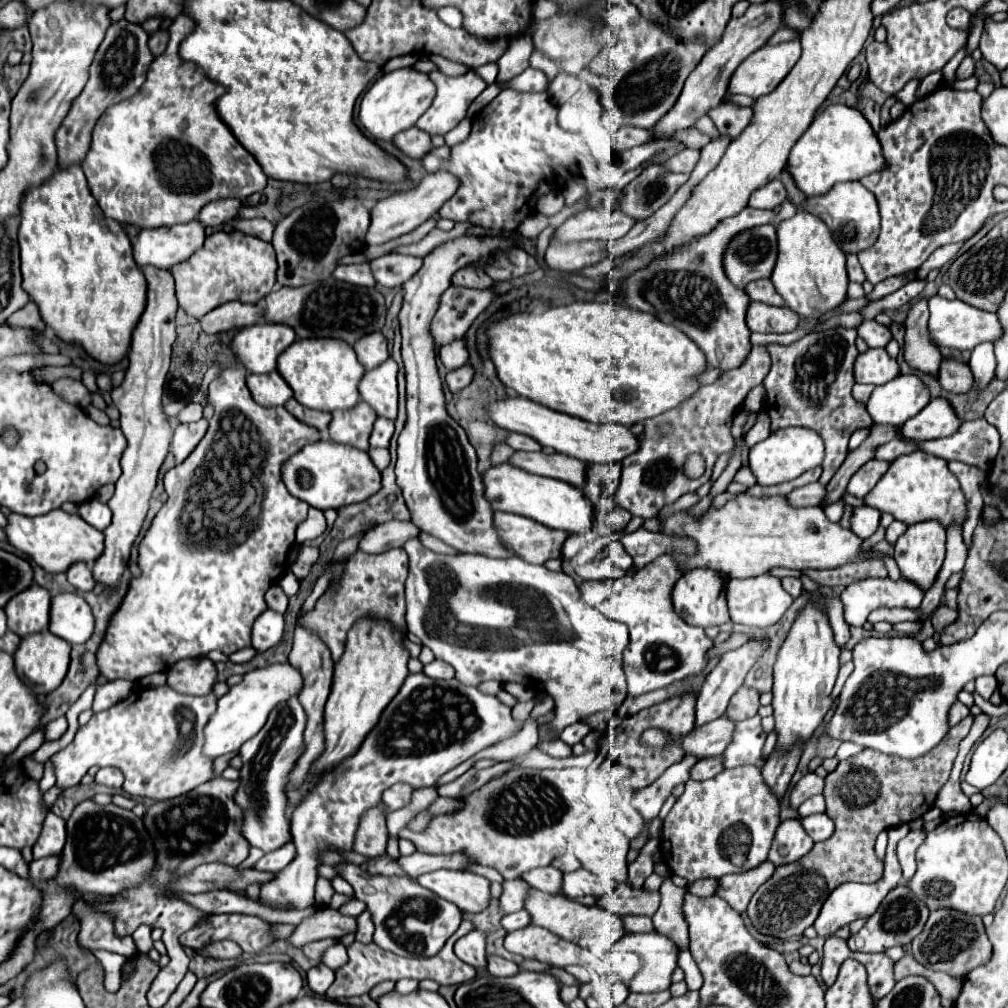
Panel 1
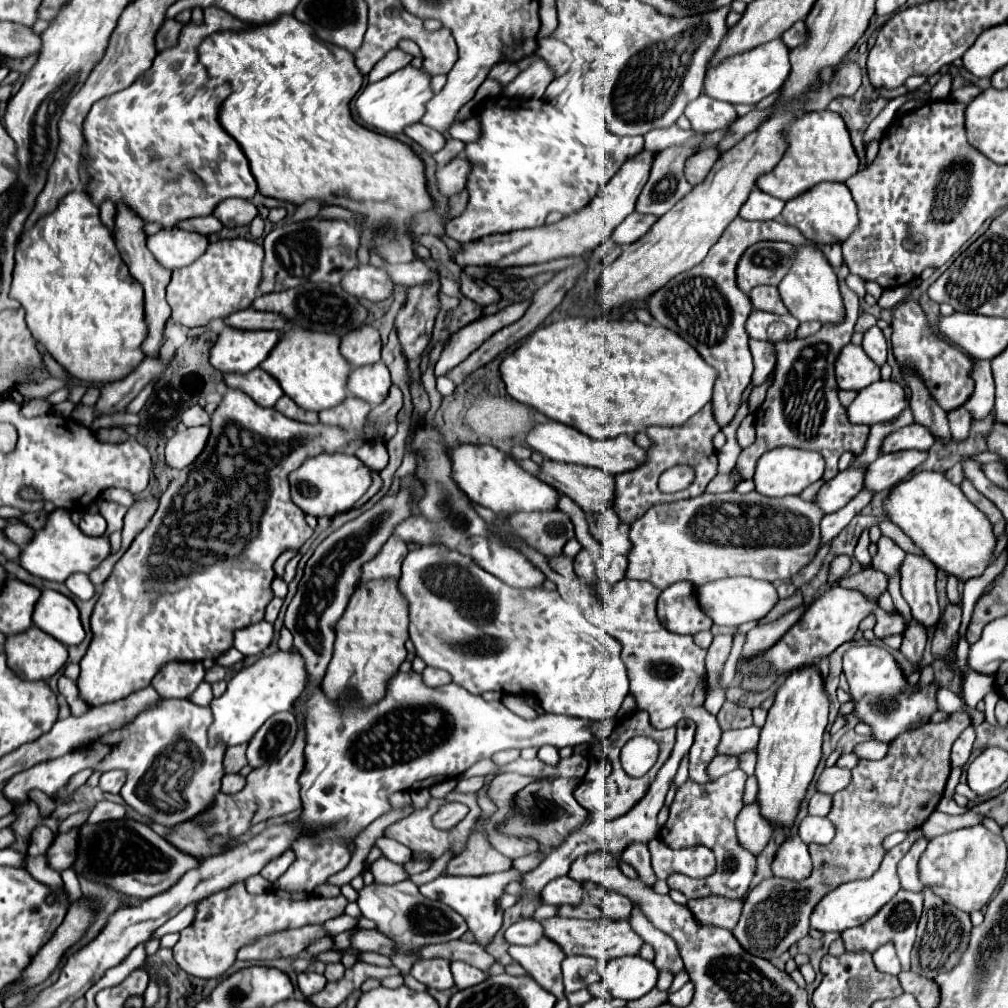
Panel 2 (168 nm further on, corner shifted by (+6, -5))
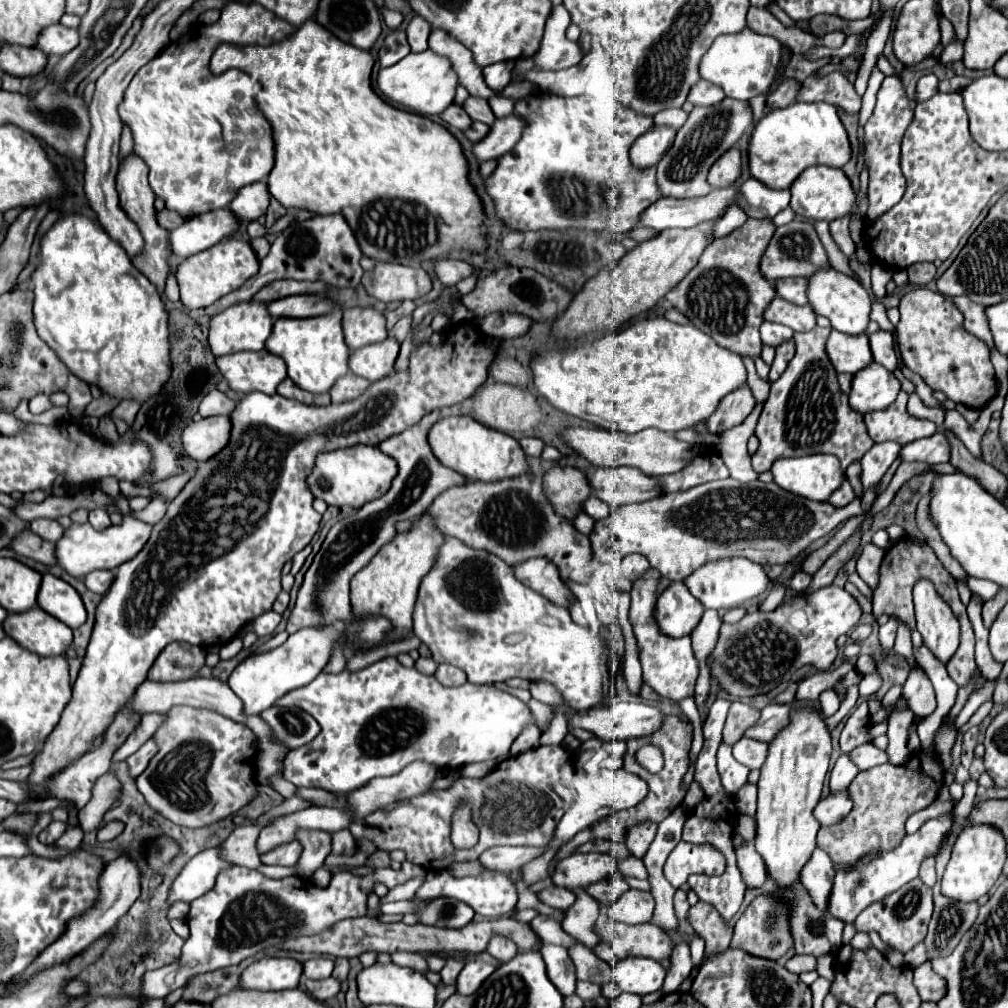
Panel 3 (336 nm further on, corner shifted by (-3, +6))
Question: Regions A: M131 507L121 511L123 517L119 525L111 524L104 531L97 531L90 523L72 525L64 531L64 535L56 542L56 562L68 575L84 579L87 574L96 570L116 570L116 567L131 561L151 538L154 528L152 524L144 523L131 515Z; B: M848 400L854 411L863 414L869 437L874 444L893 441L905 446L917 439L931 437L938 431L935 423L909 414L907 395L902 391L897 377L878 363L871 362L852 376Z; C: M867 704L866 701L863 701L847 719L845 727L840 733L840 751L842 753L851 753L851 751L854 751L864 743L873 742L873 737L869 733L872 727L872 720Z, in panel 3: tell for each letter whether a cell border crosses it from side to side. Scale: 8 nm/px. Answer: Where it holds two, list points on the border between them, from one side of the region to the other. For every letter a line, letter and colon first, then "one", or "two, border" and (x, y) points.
A: one
B: two, border (901, 391), (886, 407), (863, 414)
C: one

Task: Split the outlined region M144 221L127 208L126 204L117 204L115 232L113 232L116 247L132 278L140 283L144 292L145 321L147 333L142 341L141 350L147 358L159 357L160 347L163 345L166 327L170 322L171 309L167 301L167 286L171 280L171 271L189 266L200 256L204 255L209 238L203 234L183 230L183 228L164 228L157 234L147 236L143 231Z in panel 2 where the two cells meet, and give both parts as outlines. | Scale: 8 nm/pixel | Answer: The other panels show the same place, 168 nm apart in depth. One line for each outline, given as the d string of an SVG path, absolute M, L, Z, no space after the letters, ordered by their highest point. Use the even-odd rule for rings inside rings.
M117 204L117 213L115 219L115 232L113 232L116 247L132 278L140 283L144 292L145 321L147 324L147 333L145 340L142 341L141 350L147 358L159 357L160 347L163 345L166 327L170 322L171 309L167 301L167 286L171 280L171 270L163 268L152 253L146 247L147 235L143 231L144 221L138 218L127 208L126 204Z
M164 228L147 236L146 247L163 268L174 271L189 266L204 255L209 246L208 239L183 228Z

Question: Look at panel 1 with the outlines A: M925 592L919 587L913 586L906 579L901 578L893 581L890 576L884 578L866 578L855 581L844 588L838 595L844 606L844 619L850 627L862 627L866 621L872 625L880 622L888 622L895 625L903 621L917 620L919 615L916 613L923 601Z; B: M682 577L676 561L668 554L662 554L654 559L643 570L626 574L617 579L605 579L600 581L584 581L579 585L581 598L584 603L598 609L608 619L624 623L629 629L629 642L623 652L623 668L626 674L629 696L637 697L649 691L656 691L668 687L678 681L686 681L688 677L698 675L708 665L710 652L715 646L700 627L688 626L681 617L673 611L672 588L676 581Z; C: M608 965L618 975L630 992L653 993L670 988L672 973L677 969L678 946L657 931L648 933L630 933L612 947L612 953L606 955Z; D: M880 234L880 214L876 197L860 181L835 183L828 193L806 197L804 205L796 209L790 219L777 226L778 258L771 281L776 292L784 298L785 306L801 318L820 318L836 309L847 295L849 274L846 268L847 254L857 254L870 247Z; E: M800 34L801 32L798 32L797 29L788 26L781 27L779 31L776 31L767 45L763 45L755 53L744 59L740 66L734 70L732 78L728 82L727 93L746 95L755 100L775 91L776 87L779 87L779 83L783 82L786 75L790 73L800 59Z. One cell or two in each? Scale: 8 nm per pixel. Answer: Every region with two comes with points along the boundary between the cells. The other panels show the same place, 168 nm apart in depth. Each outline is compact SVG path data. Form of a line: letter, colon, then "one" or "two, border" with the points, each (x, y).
A: two, border (915, 611), (907, 607), (879, 607), (866, 618), (867, 620)
B: one
C: one
D: two, border (799, 210), (810, 212), (818, 217), (827, 227), (836, 244), (846, 254)
E: two, border (798, 39), (793, 38), (768, 44)

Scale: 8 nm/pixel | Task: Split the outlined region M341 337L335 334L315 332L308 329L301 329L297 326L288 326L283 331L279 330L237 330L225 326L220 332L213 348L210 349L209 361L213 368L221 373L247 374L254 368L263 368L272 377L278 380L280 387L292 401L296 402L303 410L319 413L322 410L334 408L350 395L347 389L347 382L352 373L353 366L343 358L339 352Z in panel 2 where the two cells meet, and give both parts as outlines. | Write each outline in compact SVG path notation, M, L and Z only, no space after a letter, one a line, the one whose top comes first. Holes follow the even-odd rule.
M288 326L279 344L270 351L260 367L278 380L280 387L303 410L319 413L334 408L350 395L347 382L353 366L339 352L341 337Z
M225 326L210 349L210 365L221 373L252 372L268 358L282 334L279 330L242 331Z

